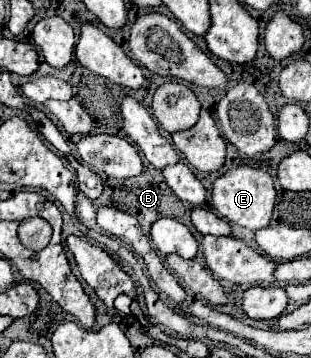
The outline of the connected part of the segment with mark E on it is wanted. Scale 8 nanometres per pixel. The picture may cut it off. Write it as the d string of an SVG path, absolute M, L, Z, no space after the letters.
M239 165L229 169L213 183L213 207L215 211L229 223L237 223L249 231L259 231L269 225L273 207L275 207L277 191L273 187L273 179L267 171L253 169L249 165Z

